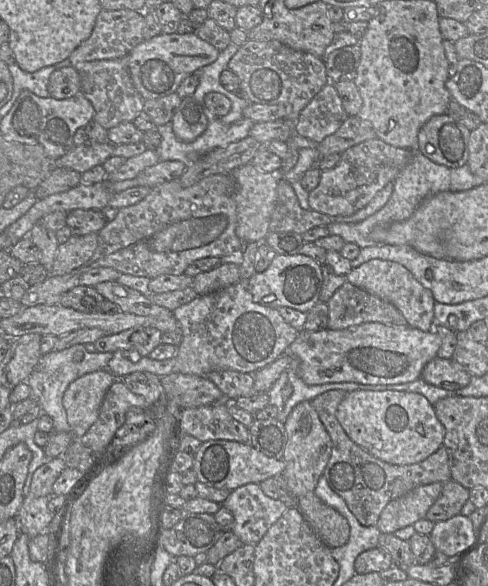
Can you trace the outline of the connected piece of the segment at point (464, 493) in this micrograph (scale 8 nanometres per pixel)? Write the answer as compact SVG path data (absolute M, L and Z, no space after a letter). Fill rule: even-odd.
M450 480L444 484L442 492L429 508L425 519L434 523L449 520L460 515L462 507L467 501L469 501L469 490Z

